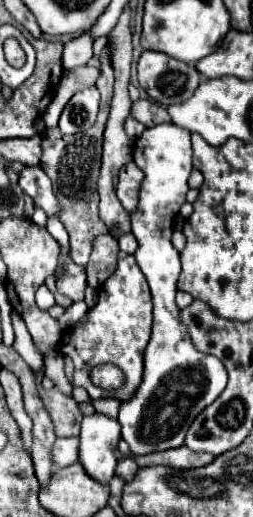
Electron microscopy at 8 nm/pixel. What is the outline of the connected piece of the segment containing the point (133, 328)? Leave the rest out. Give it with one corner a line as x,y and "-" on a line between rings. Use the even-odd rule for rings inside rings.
127,256
119,260
119,268
115,270
113,276
99,288
99,302
89,310
89,322
81,328
71,328
69,334
65,332
59,344
59,352
65,356
71,356
77,370
75,370
75,386
83,386
91,398
115,398
119,402
127,402
133,398
137,386
141,384
143,378
143,354
145,346
151,338
151,292
147,286
147,280
137,266
133,256
-
103,362
113,362
125,372
125,386
119,390
95,390
89,372
93,366
103,364

